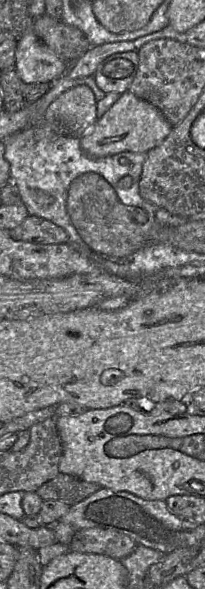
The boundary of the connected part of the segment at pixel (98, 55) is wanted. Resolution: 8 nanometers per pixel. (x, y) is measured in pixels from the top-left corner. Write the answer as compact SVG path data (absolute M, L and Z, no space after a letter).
M165 30L146 37L142 36L132 41L120 41L91 46L82 57L76 60L73 69L67 70L65 75L71 79L94 76L99 64L112 54L128 51L138 52L138 50L149 41L162 38L177 40L178 35L181 35L181 32Z

